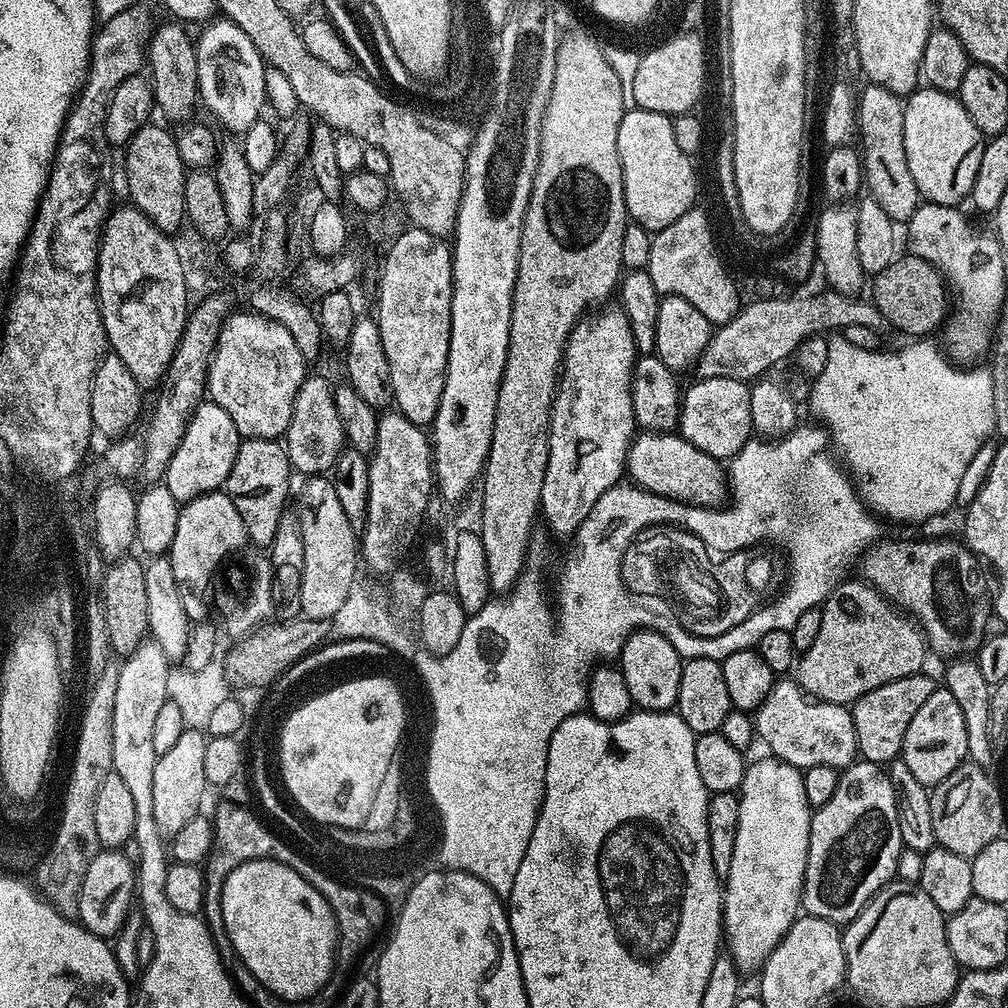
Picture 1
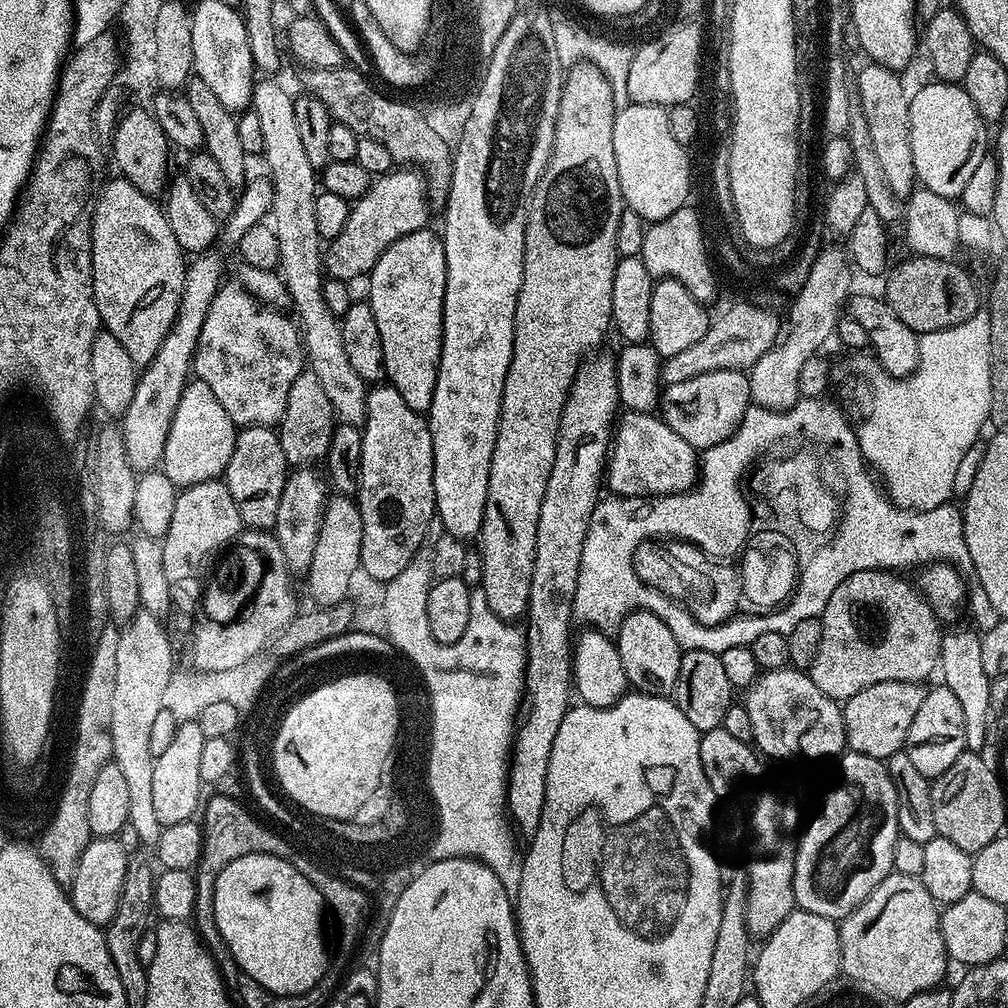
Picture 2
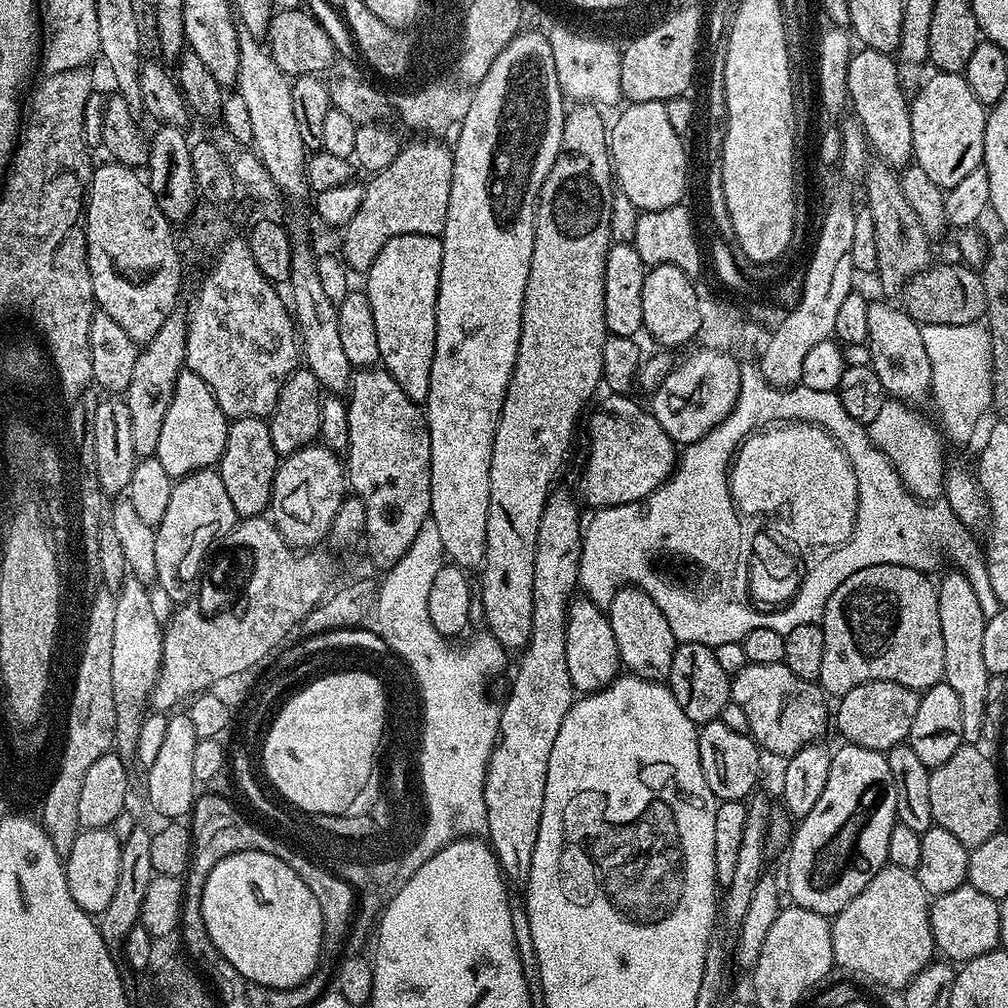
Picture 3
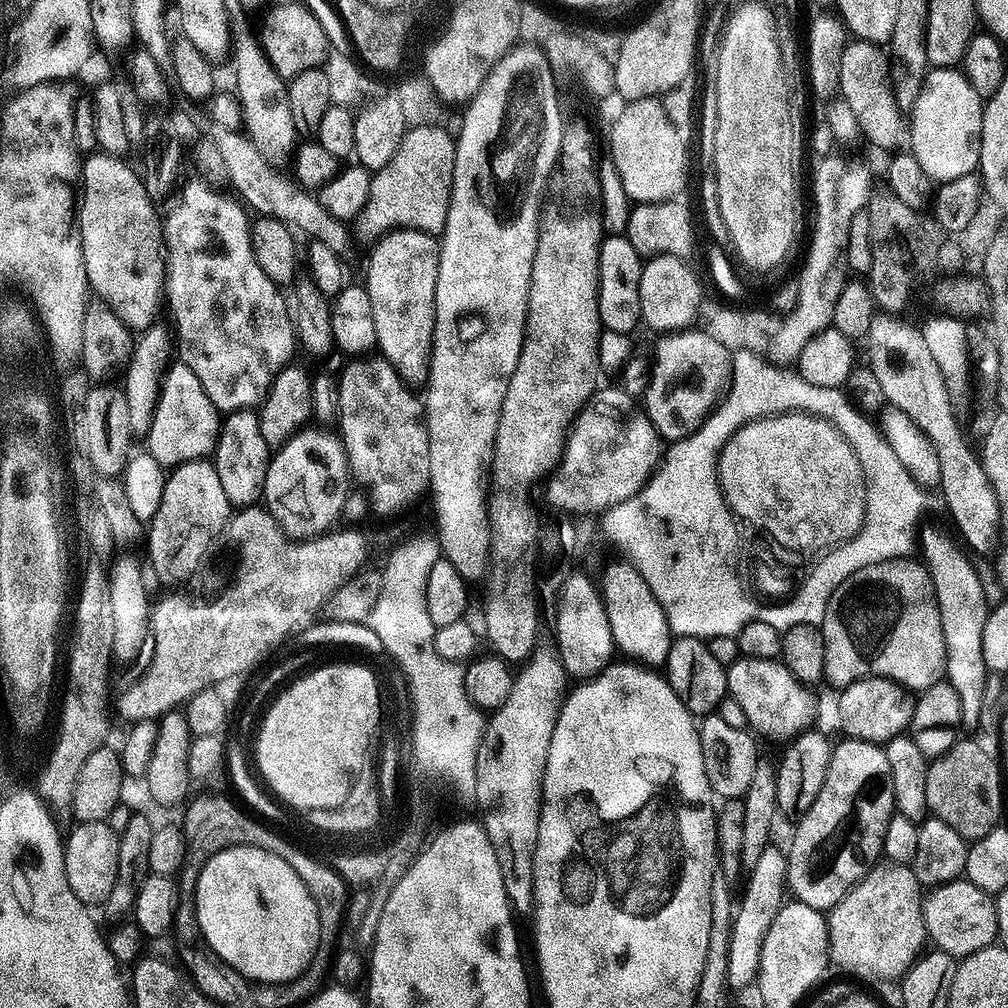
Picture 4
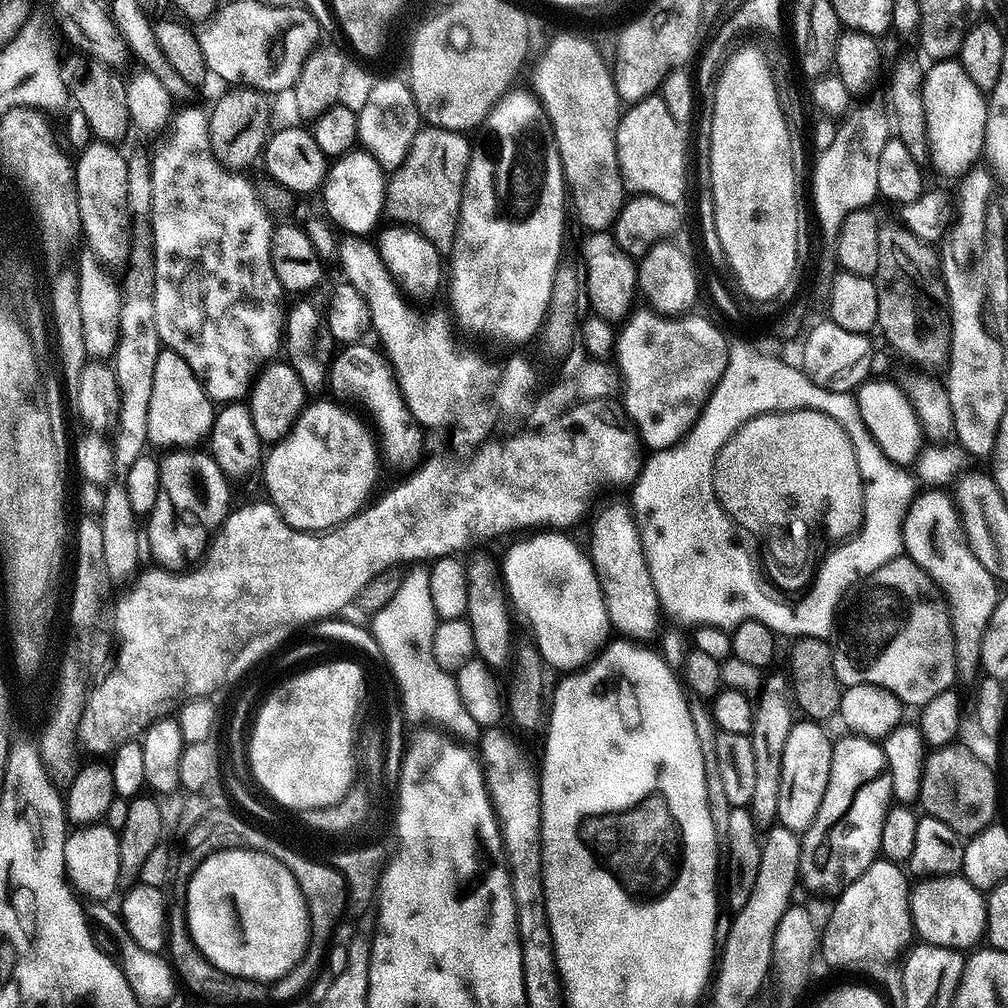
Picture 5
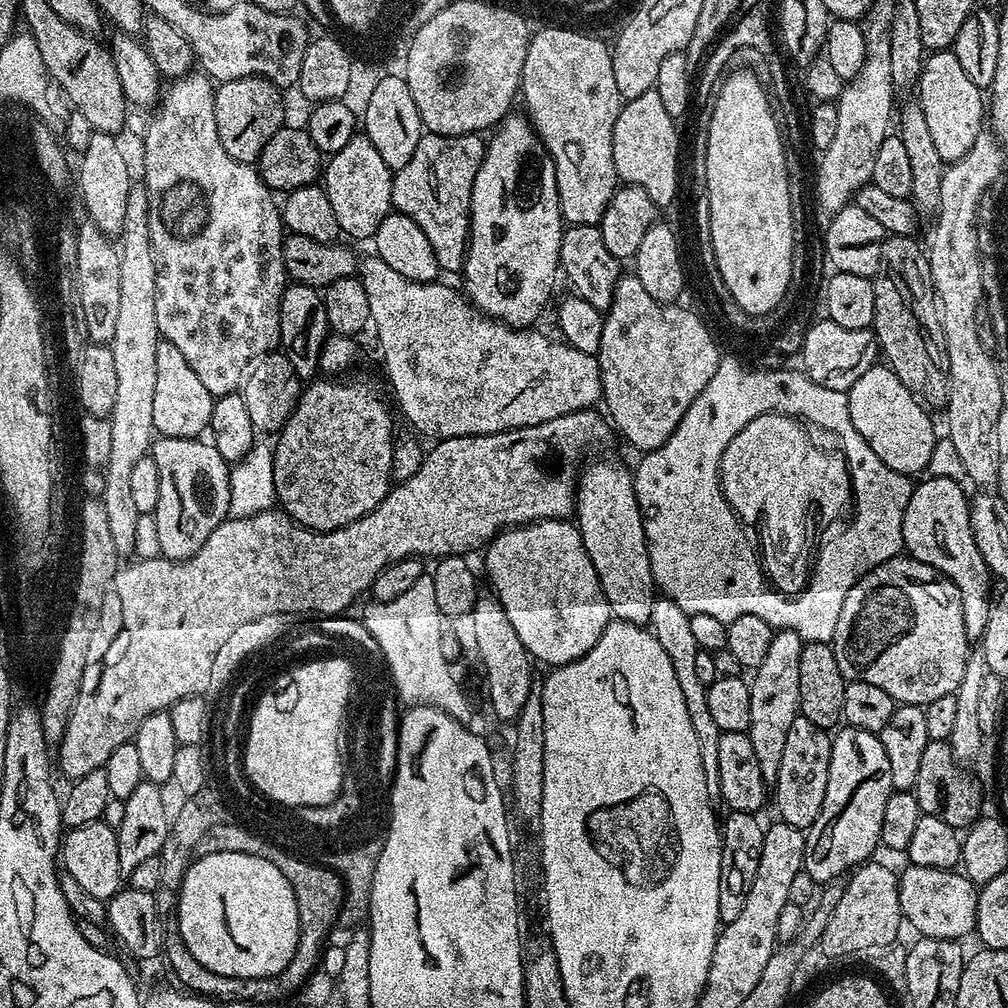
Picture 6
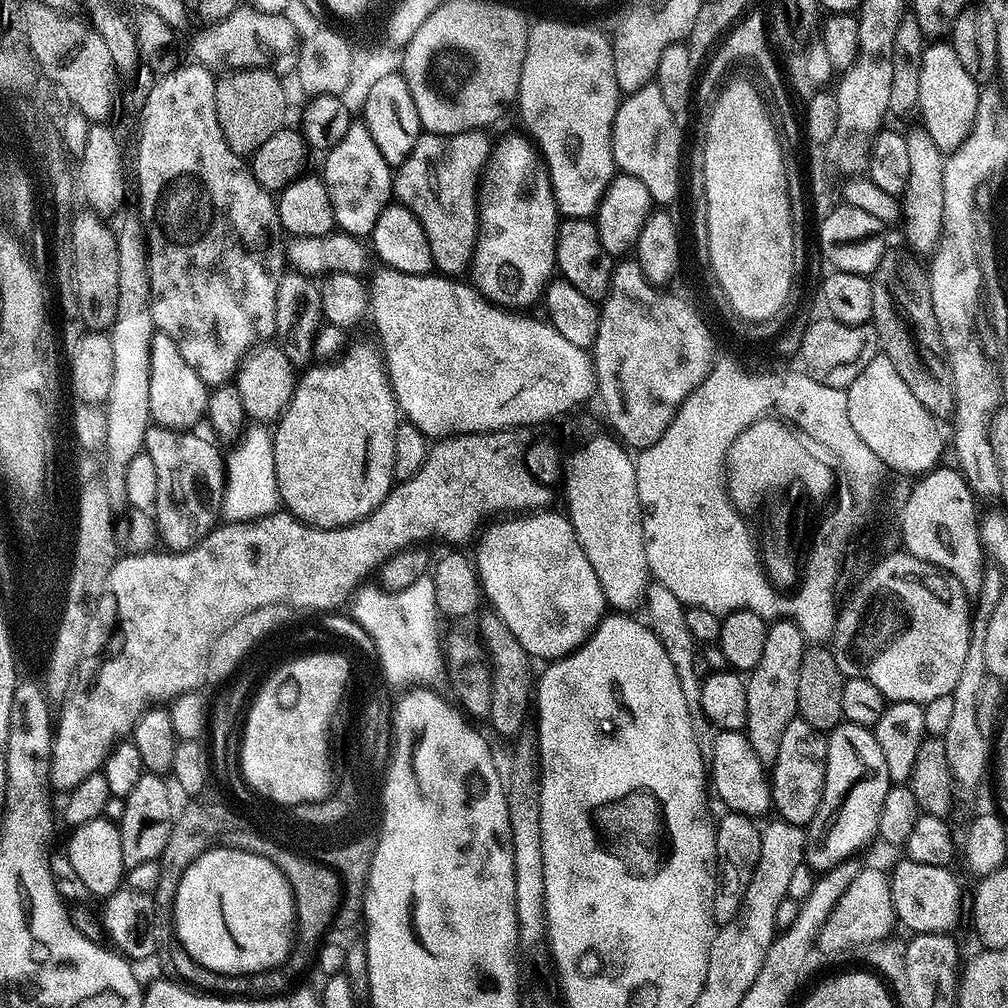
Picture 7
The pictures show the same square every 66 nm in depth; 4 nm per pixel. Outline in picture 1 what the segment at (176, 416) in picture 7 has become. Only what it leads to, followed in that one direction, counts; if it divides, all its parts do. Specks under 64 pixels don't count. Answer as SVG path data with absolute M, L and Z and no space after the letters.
M201 402L193 409L182 440L178 442L177 449L165 468L163 484L178 502L187 502L207 492L223 489L230 474L230 466L234 466L241 439L240 431L234 426L234 418L230 418L230 414L222 410L222 406Z

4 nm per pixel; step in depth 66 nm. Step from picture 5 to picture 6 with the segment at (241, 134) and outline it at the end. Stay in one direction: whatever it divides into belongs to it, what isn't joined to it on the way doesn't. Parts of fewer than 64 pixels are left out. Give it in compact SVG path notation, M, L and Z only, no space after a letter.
M233 76L215 89L214 120L222 149L240 163L255 165L262 150L279 128L285 127L284 104L280 101L281 89L271 80L260 76Z

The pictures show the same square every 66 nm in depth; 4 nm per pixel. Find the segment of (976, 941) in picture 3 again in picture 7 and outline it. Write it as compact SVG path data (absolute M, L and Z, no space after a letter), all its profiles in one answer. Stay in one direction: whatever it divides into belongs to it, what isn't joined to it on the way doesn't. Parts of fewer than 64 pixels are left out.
M900 858L890 868L888 882L890 898L894 902L897 921L909 928L909 933L947 932L960 920L960 886L951 867L922 866L922 862L914 862Z

